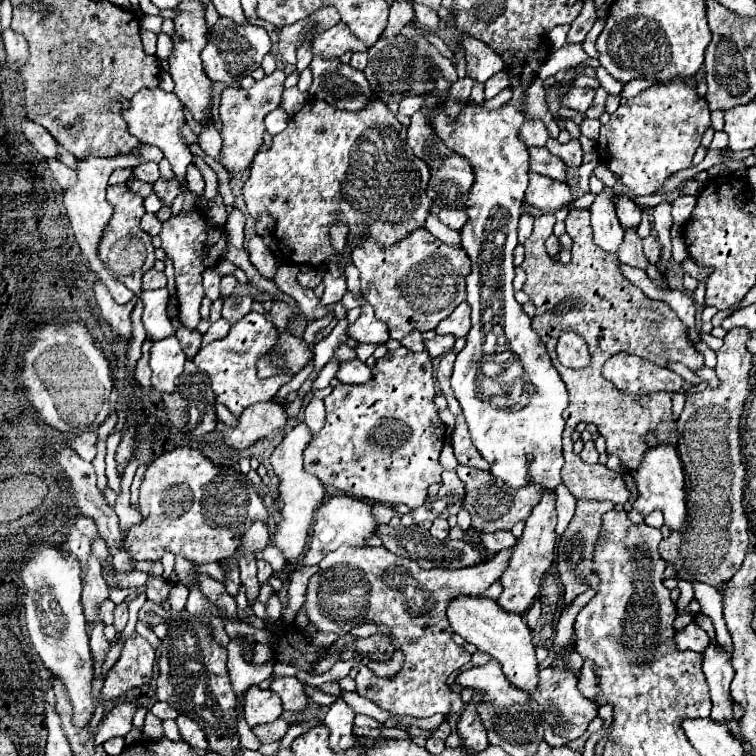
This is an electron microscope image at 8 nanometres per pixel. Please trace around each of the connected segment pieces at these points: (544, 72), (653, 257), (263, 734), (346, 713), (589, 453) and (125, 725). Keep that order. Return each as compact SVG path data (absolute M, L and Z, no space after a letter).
M564 44L562 48L550 52L548 62L542 66L542 70L538 72L540 80L546 80L550 76L554 76L560 70L570 70L570 68L578 68L578 66L592 66L596 68L600 62L596 58L586 56L586 52L582 50L582 44Z
M646 236L644 240L642 240L642 244L644 244L644 256L648 258L648 262L652 262L652 264L658 264L658 260L660 260L660 244L658 244L658 240L654 238L654 236Z
M278 718L276 722L270 722L268 726L258 726L254 728L252 732L260 738L262 744L270 744L270 742L276 742L276 740L282 740L284 734L288 730L288 722L284 718Z
M344 700L334 702L328 710L324 724L330 728L330 748L336 752L344 752L356 746L356 736L352 734L354 728L354 710L346 706Z
M588 440L584 444L584 450L580 452L580 458L586 462L586 464L596 464L598 462L598 452L596 452L596 446L592 440Z
M130 702L118 704L116 708L112 708L100 722L98 732L94 736L94 744L104 744L110 738L118 738L118 736L126 736L132 730L132 716L136 712L136 706L132 706Z

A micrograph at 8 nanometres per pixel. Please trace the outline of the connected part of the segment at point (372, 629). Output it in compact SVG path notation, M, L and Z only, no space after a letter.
M362 624L354 627L350 633L357 636L366 638L368 636L374 635L378 632L390 635L390 628L387 626L377 626L376 624Z

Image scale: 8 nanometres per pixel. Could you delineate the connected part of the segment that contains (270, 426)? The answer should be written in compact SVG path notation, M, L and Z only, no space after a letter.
M258 402L252 404L240 414L238 426L230 428L224 422L216 422L216 432L224 434L224 444L232 450L246 450L256 440L268 436L270 432L286 424L286 410L276 402Z

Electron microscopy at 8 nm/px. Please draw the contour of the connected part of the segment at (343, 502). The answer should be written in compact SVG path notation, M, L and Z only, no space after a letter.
M346 494L340 496L332 496L330 500L326 500L318 512L316 512L316 524L314 524L314 532L312 532L312 540L310 540L310 548L302 560L304 566L314 566L318 564L328 552L340 548L342 544L346 546L364 546L364 540L370 538L376 530L376 522L370 514L370 504L358 498L350 498Z

